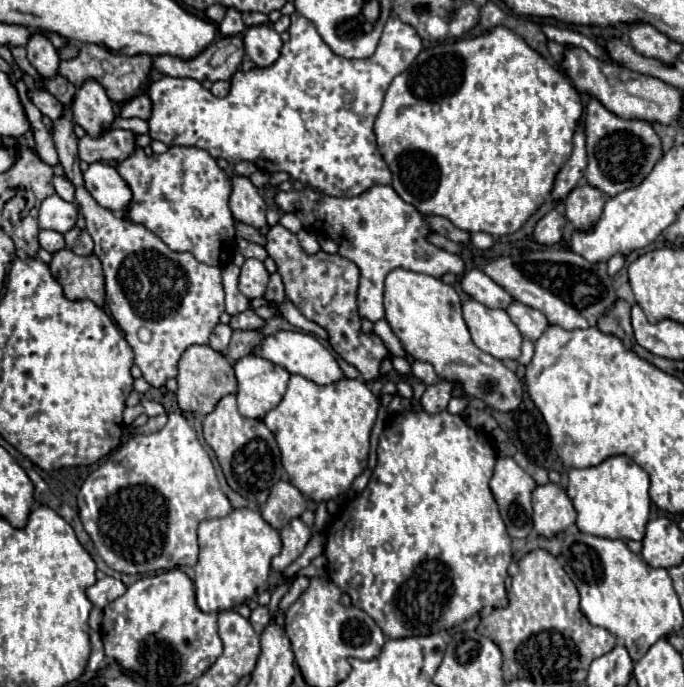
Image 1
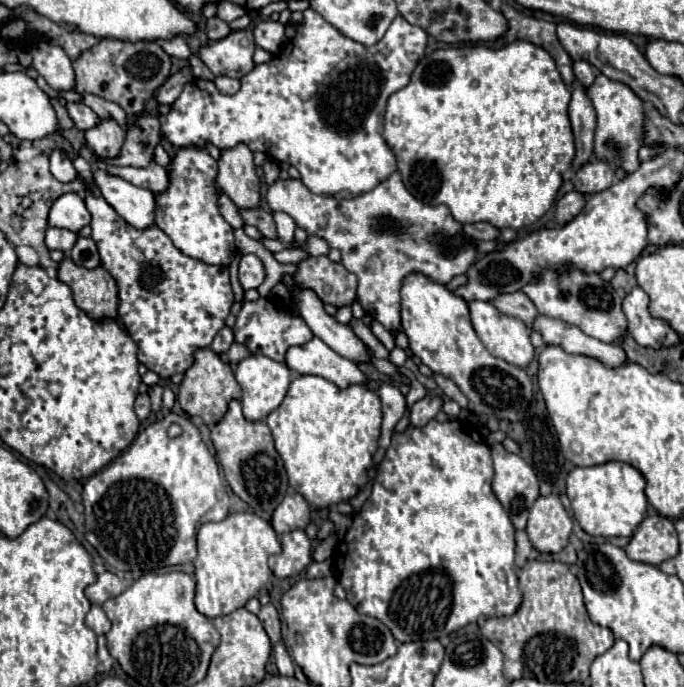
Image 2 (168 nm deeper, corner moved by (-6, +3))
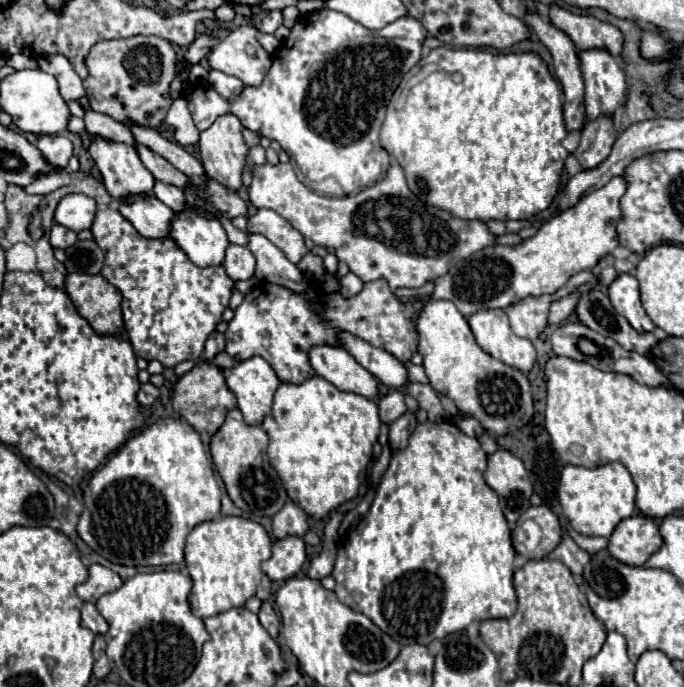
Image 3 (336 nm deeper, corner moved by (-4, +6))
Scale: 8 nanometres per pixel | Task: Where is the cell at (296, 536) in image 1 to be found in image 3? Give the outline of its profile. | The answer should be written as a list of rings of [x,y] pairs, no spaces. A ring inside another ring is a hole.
[[[288,536],[276,540],[272,546],[272,556],[262,564],[262,572],[270,580],[288,580],[296,576],[306,560],[304,540],[298,536]]]

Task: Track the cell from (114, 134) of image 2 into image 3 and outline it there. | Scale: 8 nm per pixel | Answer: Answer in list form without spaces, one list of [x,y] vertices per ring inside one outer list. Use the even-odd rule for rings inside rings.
[[[94,140],[90,154],[100,168],[104,186],[112,200],[128,200],[128,196],[150,196],[156,178],[144,168],[136,150],[128,144]]]

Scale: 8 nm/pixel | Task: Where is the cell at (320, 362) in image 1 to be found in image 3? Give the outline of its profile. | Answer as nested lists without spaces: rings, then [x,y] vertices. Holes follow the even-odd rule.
[[[316,346],[310,350],[310,364],[318,376],[332,382],[338,390],[354,392],[370,400],[378,394],[376,378],[344,348]]]

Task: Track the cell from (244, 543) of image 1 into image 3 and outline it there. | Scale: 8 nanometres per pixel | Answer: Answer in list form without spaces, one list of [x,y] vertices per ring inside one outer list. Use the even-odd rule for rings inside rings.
[[[220,516],[198,524],[186,538],[186,568],[194,582],[188,596],[190,610],[198,618],[210,618],[236,606],[244,606],[256,594],[258,578],[262,578],[260,564],[270,558],[270,536],[266,530],[246,518]]]

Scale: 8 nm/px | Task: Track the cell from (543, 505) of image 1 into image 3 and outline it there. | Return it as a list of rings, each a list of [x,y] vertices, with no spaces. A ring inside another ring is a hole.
[[[532,506],[520,516],[517,528],[512,532],[512,544],[518,554],[524,554],[526,558],[546,558],[560,542],[562,532],[560,532],[560,522],[552,514],[548,506]]]

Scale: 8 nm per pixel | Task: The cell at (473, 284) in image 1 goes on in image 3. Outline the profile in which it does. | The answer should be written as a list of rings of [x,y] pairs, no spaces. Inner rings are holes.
[[[578,272],[576,276],[572,276],[568,280],[568,284],[564,284],[564,288],[560,288],[554,294],[548,296],[538,296],[538,298],[526,298],[514,306],[510,306],[506,310],[508,318],[510,318],[510,328],[512,332],[516,332],[522,338],[528,340],[536,340],[546,328],[548,328],[548,312],[550,312],[550,304],[564,298],[566,294],[570,294],[574,288],[578,288],[584,282],[592,282],[596,276],[592,272]]]

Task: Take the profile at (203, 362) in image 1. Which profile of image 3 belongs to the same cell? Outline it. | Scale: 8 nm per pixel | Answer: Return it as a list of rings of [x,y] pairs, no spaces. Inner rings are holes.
[[[202,362],[196,364],[190,372],[186,372],[184,376],[178,378],[174,392],[172,392],[172,408],[188,422],[192,424],[192,428],[196,428],[196,432],[208,432],[210,436],[218,432],[218,428],[224,424],[226,414],[236,408],[236,396],[228,390],[226,382],[224,382],[224,374],[218,366],[214,366],[212,362]],[[192,404],[202,404],[208,410],[206,412],[190,412]]]

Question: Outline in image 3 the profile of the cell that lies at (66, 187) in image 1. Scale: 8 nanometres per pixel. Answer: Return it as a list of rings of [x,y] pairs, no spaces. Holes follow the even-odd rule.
[[[40,136],[38,150],[58,168],[66,168],[68,160],[72,156],[72,142],[66,136]]]

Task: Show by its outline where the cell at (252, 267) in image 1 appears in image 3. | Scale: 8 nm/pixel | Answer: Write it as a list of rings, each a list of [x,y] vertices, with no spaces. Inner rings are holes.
[[[230,244],[226,248],[226,258],[224,258],[222,266],[232,280],[248,280],[248,278],[254,276],[256,260],[246,246]]]

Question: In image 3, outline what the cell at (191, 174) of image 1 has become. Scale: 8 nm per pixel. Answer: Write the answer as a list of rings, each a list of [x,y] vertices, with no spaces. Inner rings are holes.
[[[192,208],[176,214],[170,236],[200,268],[222,264],[224,252],[230,244],[226,230],[218,220],[208,220],[196,214]]]

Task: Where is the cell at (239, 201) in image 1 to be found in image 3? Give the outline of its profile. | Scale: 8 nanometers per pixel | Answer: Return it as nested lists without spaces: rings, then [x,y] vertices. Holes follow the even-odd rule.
[[[230,112],[228,116],[218,116],[212,128],[206,128],[204,132],[200,132],[198,146],[200,146],[200,160],[202,160],[206,174],[214,178],[216,182],[224,184],[226,188],[238,190],[242,186],[242,172],[244,172],[246,158],[248,158],[248,146],[244,144],[244,138],[242,138],[240,120],[232,116]]]

